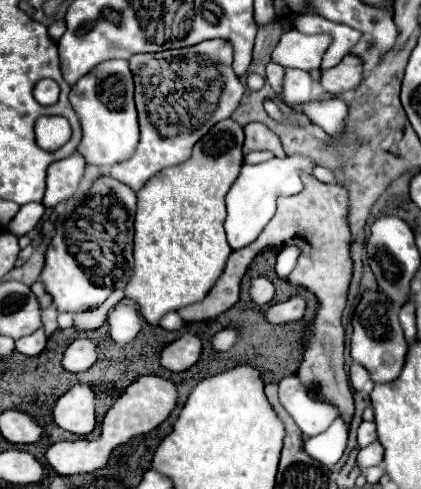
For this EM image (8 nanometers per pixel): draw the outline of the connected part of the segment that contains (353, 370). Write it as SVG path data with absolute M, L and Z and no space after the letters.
M352 364L350 366L350 382L352 382L352 388L354 390L364 390L366 384L370 382L370 374L368 370L364 370L360 364Z

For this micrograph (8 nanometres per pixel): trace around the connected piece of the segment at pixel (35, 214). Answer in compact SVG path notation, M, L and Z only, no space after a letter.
M40 202L24 204L20 208L20 212L10 220L8 230L12 234L16 234L16 236L24 236L24 234L28 234L38 224L38 220L42 218L42 214L44 214L44 206Z

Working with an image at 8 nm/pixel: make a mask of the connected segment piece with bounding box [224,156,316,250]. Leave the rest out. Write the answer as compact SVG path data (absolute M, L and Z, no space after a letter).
M288 156L284 160L280 158L270 158L260 164L244 164L240 170L240 176L236 182L230 186L226 194L226 208L228 216L224 222L228 244L232 250L244 248L250 242L254 242L260 232L264 230L266 222L274 216L276 212L276 196L290 196L302 190L302 180L300 180L300 170L310 172L316 164L312 164L304 156Z

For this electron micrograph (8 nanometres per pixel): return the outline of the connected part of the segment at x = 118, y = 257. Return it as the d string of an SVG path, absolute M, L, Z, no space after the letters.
M112 176L98 178L94 194L66 202L66 210L58 216L56 234L46 250L46 264L40 276L60 312L84 312L96 308L116 286L124 288L128 284L134 266L134 214L136 192L122 182L116 182Z

